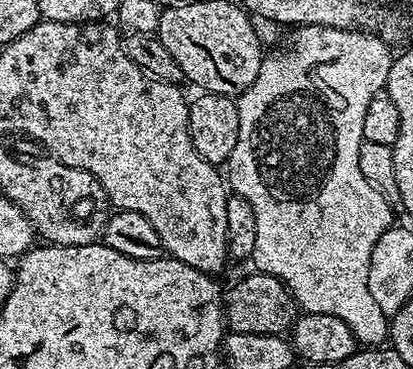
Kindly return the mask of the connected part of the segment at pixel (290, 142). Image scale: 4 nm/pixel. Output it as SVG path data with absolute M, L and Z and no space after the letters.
M303 25L292 30L293 38L289 41L289 49L282 53L273 53L262 60L259 75L255 75L255 83L247 87L237 98L239 111L239 143L235 143L235 151L231 151L227 162L227 185L236 196L247 199L251 203L251 211L255 211L255 251L251 261L255 263L256 272L275 275L291 291L298 306L304 312L319 315L335 315L335 319L343 319L347 327L355 335L358 346L381 347L389 340L390 318L379 309L371 294L367 291L368 263L371 262L371 251L375 243L390 226L394 224L395 210L389 205L385 193L381 192L359 169L359 151L363 141L363 115L375 99L375 95L385 89L387 75L393 66L394 54L389 53L390 46L380 36L369 31L350 31L348 29L328 29L322 25Z

